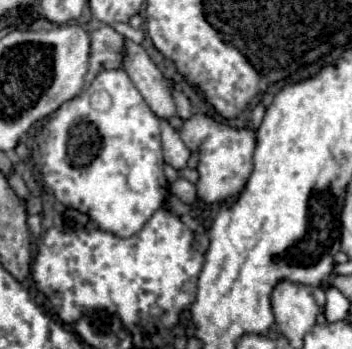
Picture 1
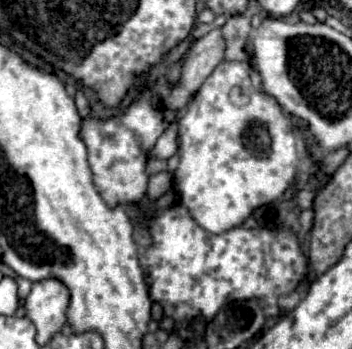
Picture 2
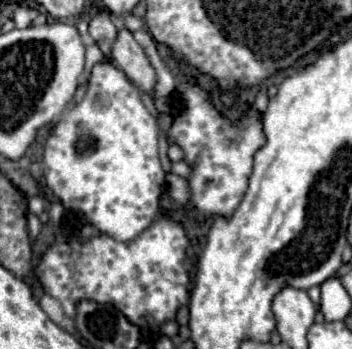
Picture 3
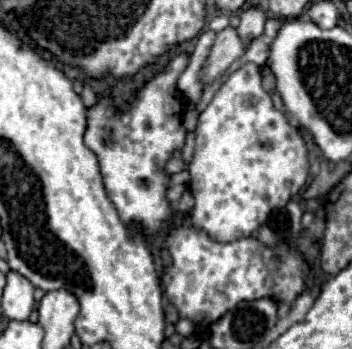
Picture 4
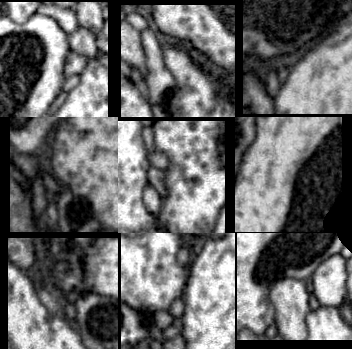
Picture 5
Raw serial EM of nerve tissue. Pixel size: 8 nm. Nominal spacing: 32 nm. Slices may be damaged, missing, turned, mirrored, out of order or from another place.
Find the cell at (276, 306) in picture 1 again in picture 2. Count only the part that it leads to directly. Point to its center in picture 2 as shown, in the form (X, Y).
(45, 307)

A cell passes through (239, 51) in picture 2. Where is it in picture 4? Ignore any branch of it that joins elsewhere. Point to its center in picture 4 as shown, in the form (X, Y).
(252, 20)

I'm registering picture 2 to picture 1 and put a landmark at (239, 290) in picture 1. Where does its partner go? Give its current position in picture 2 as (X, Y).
(101, 284)

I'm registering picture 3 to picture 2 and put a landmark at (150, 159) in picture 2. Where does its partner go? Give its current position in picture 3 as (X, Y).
(190, 165)

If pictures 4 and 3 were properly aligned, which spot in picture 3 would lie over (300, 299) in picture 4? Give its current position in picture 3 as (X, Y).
(51, 299)

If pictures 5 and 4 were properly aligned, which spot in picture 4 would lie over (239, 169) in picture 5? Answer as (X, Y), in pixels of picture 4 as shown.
(99, 175)

